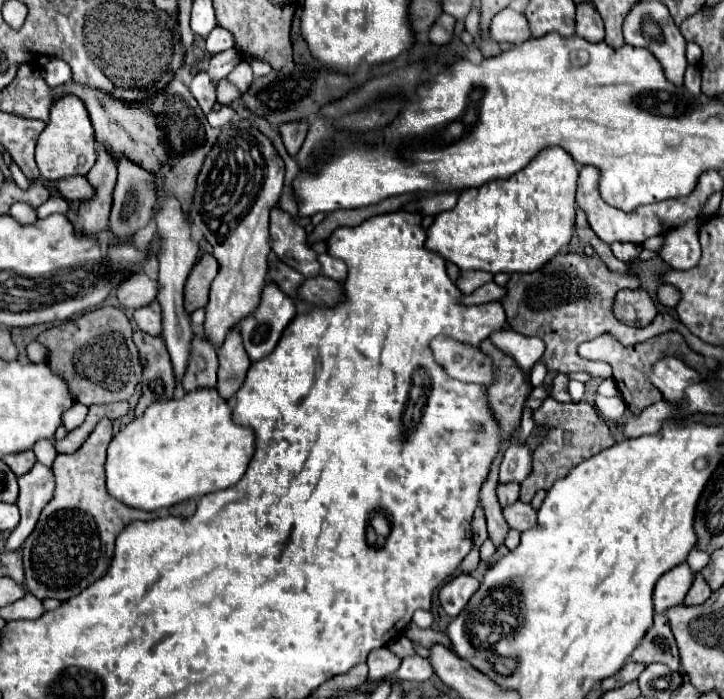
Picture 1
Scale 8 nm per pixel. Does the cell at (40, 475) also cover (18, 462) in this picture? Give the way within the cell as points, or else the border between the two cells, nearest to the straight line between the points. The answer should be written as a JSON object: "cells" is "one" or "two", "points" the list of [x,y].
{"cells":"two","points":[[17,477],[20,477],[20,475],[24,475],[24,473],[28,473],[28,471],[32,469],[34,463],[36,463],[37,460]]}

